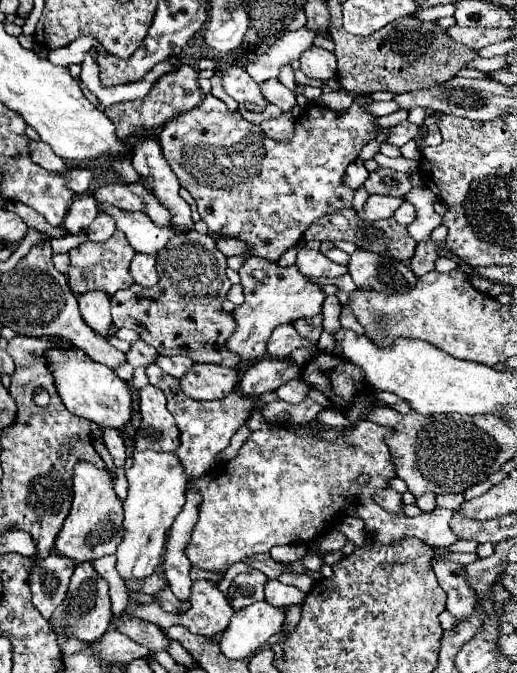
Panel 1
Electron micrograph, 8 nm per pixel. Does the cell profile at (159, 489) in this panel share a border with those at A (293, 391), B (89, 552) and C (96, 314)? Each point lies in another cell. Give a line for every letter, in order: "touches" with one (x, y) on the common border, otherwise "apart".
A: apart
B: touches (122, 526)
C: apart

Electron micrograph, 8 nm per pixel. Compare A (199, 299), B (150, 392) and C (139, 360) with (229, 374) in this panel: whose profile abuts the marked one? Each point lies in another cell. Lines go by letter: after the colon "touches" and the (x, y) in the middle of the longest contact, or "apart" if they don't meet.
A: touches (215, 363)
B: apart
C: apart

